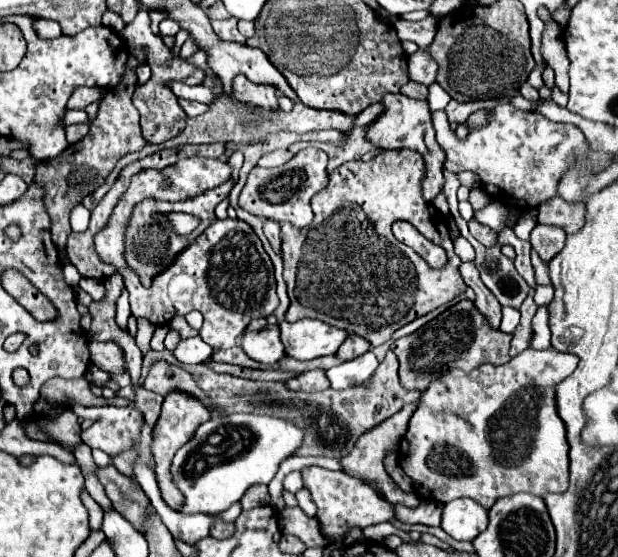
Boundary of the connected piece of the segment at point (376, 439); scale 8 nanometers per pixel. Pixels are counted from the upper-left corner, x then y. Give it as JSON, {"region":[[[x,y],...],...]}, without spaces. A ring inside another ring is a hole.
{"region":[[[410,403],[406,405],[402,411],[398,411],[396,415],[392,415],[390,419],[378,423],[378,427],[372,427],[370,431],[366,431],[366,435],[362,435],[362,439],[358,439],[358,443],[354,445],[354,451],[350,451],[350,455],[346,455],[346,459],[340,459],[340,465],[342,465],[342,471],[352,475],[352,477],[358,477],[362,479],[364,483],[370,483],[374,485],[384,499],[390,499],[392,503],[400,503],[404,507],[416,507],[418,505],[418,497],[416,495],[408,495],[408,493],[402,493],[402,489],[390,479],[390,475],[386,473],[384,465],[382,465],[382,459],[388,451],[396,451],[396,443],[404,437],[406,433],[406,427],[408,427],[408,419],[410,415],[414,413],[418,403]]]}

